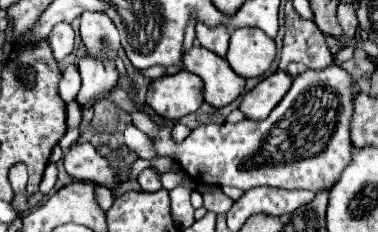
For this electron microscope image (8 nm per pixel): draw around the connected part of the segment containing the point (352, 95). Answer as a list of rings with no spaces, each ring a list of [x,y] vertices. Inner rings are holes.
[[[336,64],[322,70],[306,70],[294,78],[288,94],[266,120],[198,126],[182,144],[174,144],[166,128],[156,128],[144,108],[140,104],[132,104],[128,92],[108,92],[102,100],[112,98],[120,110],[130,112],[134,126],[154,140],[156,152],[160,156],[176,156],[184,172],[196,182],[236,186],[240,190],[250,190],[254,186],[278,186],[318,192],[322,188],[332,188],[352,160],[350,120],[354,116],[354,100],[362,92],[360,82],[362,78],[352,76]]]

